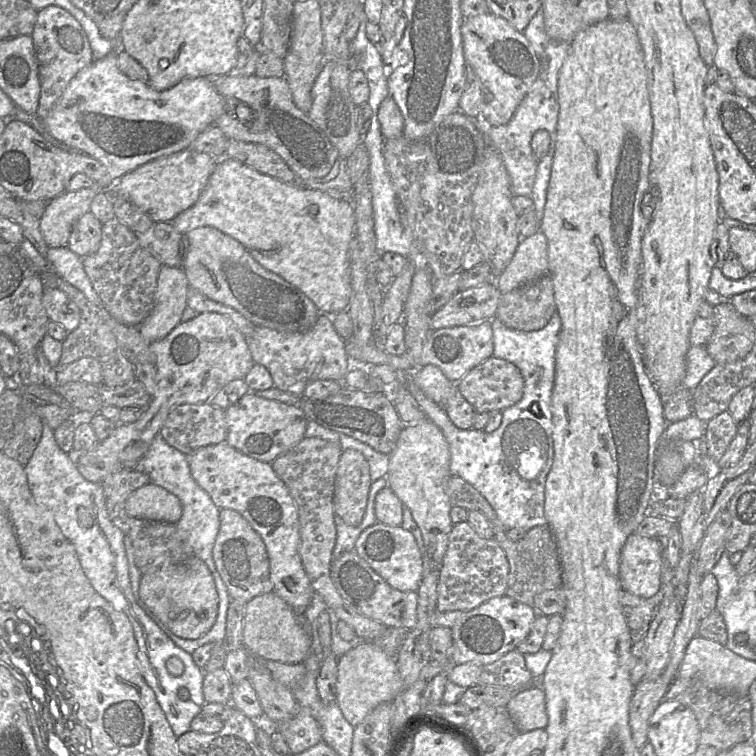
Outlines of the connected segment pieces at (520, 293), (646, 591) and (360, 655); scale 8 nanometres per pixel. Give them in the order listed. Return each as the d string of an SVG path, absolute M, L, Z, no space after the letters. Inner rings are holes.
M548 273L510 292L502 293L496 316L505 326L524 331L542 329L556 311Z
M636 532L630 534L620 554L621 587L639 597L656 599L661 587L663 563L660 539Z
M360 642L337 661L336 703L353 727L380 703L392 702L402 689L396 659L373 642Z

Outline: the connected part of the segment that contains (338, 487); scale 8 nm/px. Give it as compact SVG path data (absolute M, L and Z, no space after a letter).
M343 450L334 483L334 512L348 526L362 522L367 505L370 480L369 465L357 450Z

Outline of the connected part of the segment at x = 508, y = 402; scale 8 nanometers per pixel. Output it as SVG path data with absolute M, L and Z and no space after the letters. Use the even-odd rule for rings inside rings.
M489 357L472 368L458 383L461 395L478 412L503 411L520 401L524 393L524 378L519 369L511 362Z

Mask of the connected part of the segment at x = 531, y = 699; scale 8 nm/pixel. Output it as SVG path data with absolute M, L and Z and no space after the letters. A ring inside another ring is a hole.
M538 680L513 695L506 709L518 732L545 728L547 725L545 693Z

